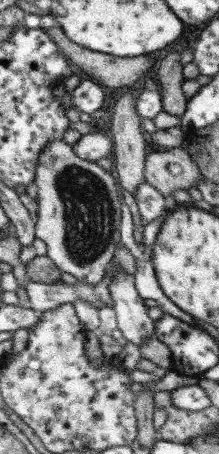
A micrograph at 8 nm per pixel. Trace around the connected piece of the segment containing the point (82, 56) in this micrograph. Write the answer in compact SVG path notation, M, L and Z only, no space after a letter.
M59 25L45 29L60 46L62 53L81 70L92 76L101 84L115 88L133 85L145 77L153 67L159 64L149 55L136 57L116 57L91 51L74 43Z

